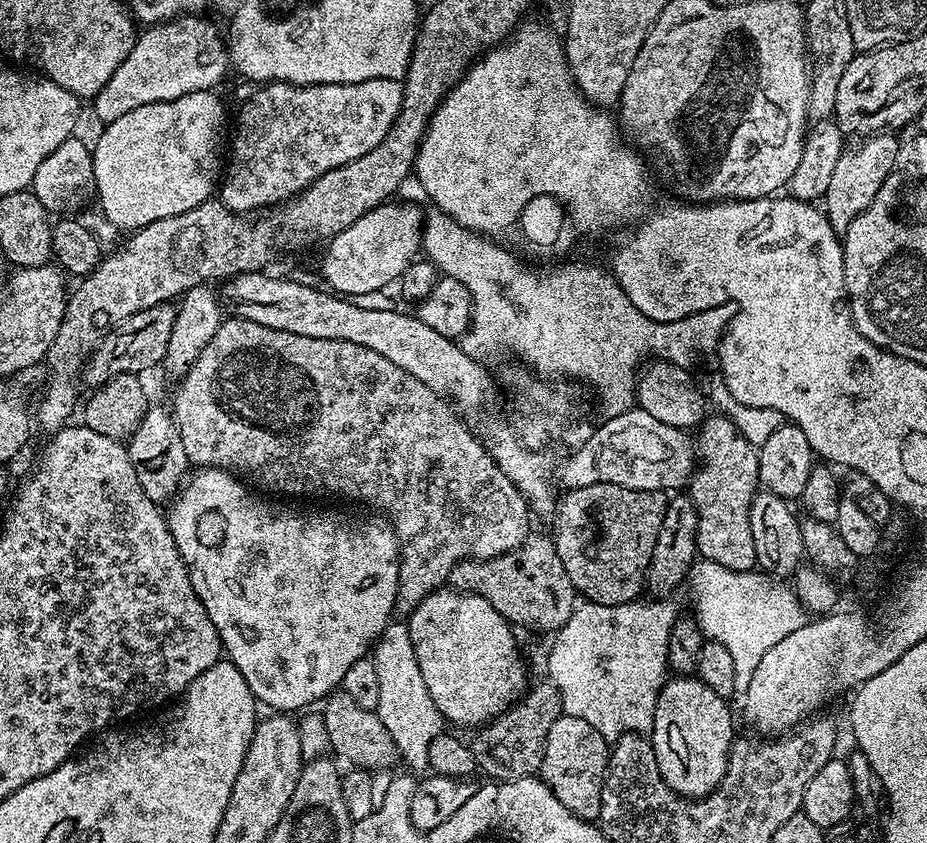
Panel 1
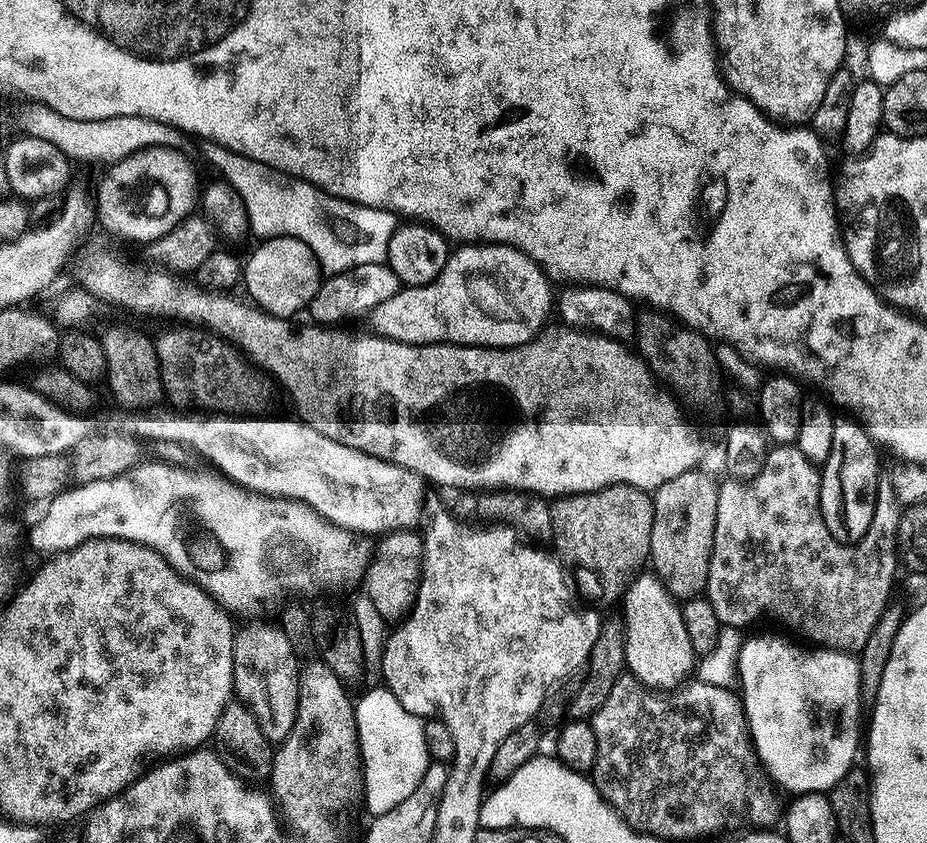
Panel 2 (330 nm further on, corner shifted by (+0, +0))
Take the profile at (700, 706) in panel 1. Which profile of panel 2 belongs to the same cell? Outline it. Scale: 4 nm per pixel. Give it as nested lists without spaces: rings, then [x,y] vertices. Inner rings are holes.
[[[644,570],[633,580],[622,597],[624,604],[624,662],[629,673],[639,677],[644,684],[657,690],[672,690],[689,679],[697,653],[690,646],[686,622],[682,622],[681,605],[668,591],[668,585],[651,571]]]

